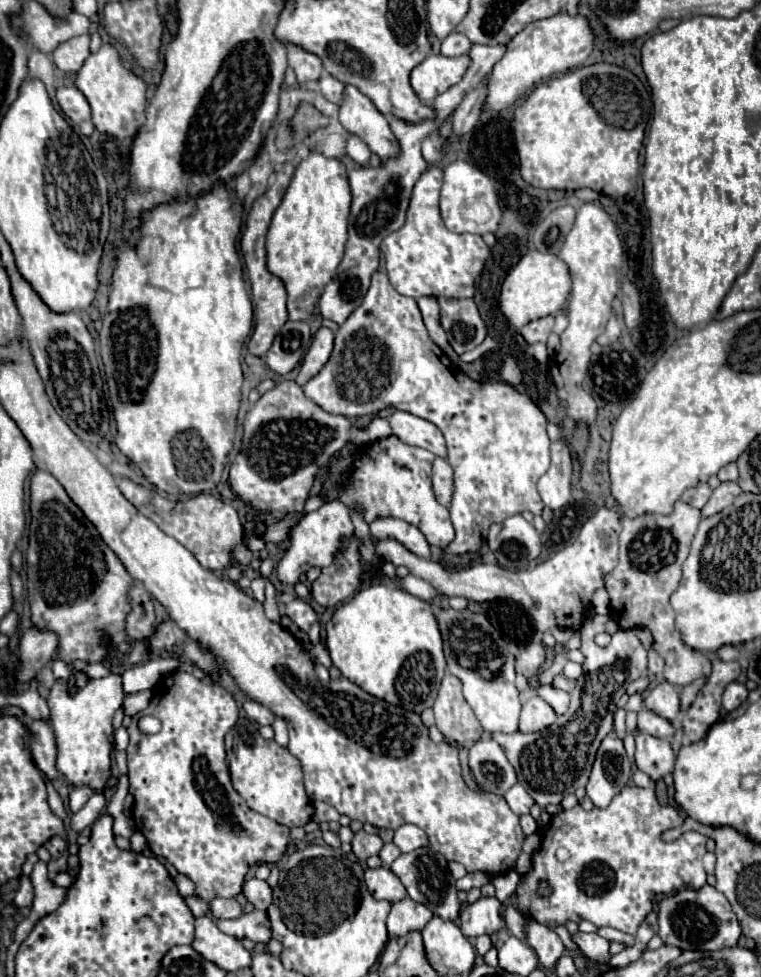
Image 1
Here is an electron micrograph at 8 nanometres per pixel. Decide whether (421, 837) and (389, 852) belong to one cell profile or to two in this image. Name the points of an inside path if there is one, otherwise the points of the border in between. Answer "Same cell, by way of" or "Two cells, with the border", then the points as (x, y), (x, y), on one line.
Two cells, with the border (393, 843), (395, 843), (395, 846), (397, 846), (397, 848), (399, 848), (399, 850), (402, 853)

